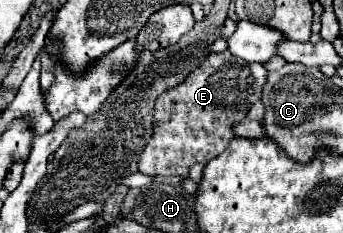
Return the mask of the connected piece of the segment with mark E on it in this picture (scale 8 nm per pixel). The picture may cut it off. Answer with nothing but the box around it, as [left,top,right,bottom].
[138,50,266,176]

